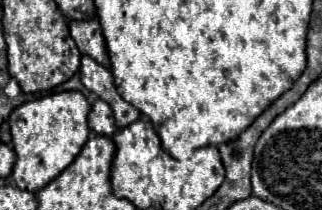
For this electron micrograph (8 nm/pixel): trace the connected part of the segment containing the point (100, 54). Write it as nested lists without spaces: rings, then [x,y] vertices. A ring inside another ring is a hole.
[[[95,18],[73,20],[73,22],[69,22],[69,30],[71,30],[71,38],[75,40],[81,54],[89,54],[95,62],[101,62],[103,66],[109,66],[101,26]]]

